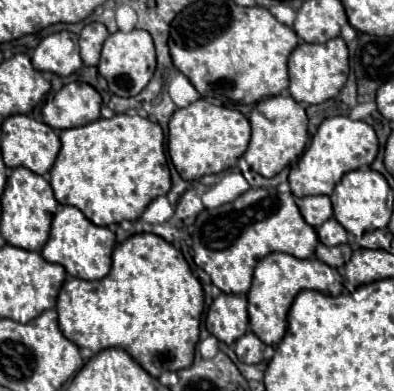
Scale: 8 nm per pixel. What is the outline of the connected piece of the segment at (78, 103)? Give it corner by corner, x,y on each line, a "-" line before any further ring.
67,83
42,109
42,121
53,129
71,129
99,119
101,95
89,83

